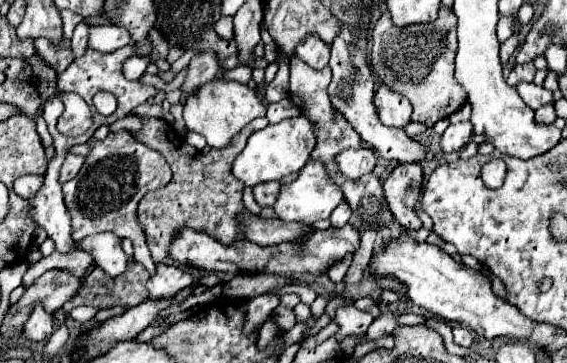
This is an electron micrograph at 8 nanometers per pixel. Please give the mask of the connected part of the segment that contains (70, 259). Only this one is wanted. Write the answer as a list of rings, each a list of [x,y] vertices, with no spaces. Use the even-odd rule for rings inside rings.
[[[54,251],[52,255],[42,257],[38,263],[28,267],[28,271],[24,275],[24,287],[30,287],[34,283],[34,279],[38,279],[38,275],[42,275],[50,269],[64,269],[82,279],[90,265],[92,265],[92,257],[86,251],[72,251],[72,253]]]

